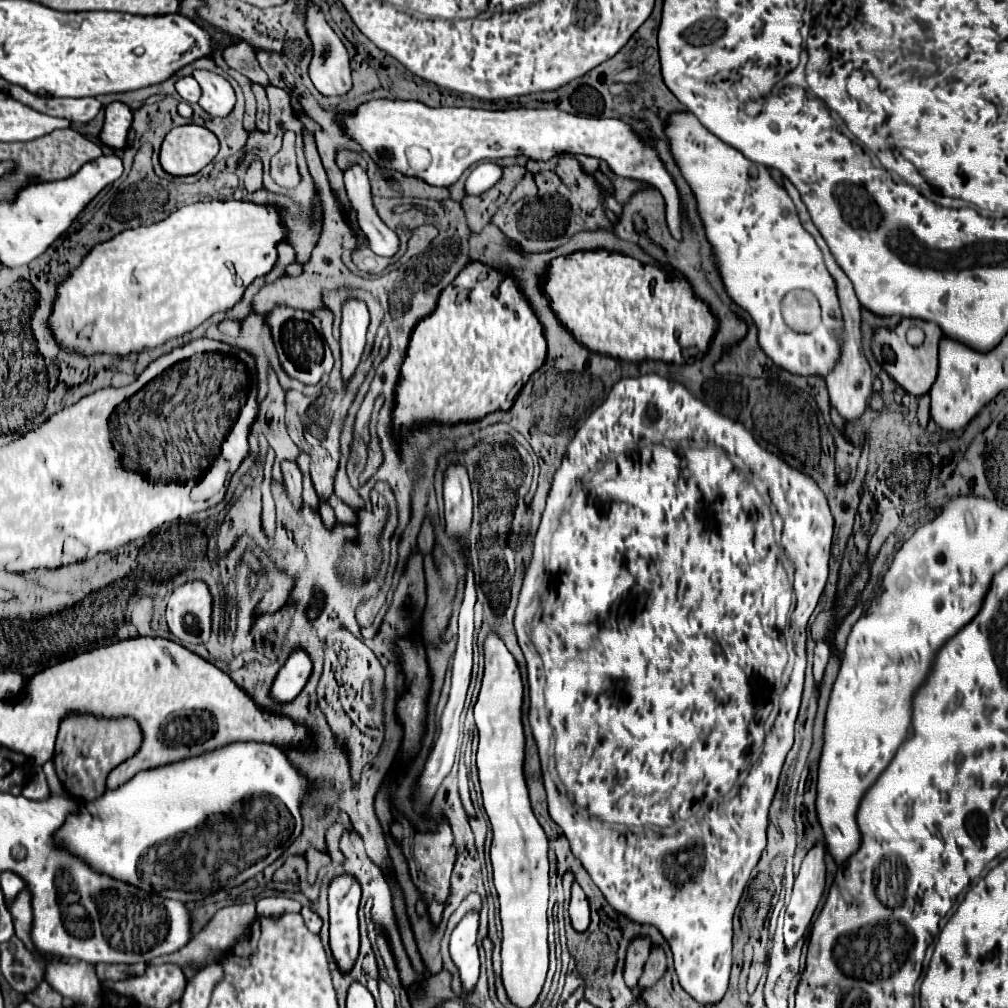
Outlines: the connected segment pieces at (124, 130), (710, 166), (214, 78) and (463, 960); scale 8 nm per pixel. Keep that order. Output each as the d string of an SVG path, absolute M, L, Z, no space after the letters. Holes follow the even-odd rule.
M113 101L105 107L105 118L99 138L107 147L125 149L131 125L133 125L133 111L125 103Z
M691 113L671 115L671 121L667 125L667 137L671 143L673 157L697 197L697 207L699 207L701 219L705 223L707 239L715 249L717 267L719 267L721 279L725 283L725 289L727 289L729 297L739 307L743 307L757 323L761 349L765 351L767 357L773 359L775 365L783 367L789 373L825 377L831 371L831 365L837 361L839 345L841 345L841 321L839 321L841 315L839 315L839 303L835 299L835 281L823 265L823 255L821 255L815 239L803 229L803 225L795 213L791 197L787 195L787 191L781 185L777 185L771 179L767 167L749 161L737 149L733 149L727 143L723 143L721 139L717 139ZM793 289L813 291L817 301L821 303L823 321L815 333L799 335L783 321L781 303L783 303L783 297ZM831 311L835 311L837 317L831 317L829 315Z
M193 71L193 77L199 81L203 89L203 97L199 105L215 117L227 117L235 107L235 91L231 83L211 71Z
M469 911L455 927L451 935L451 943L449 943L451 959L459 967L459 975L461 975L465 991L471 991L479 977L477 931L479 931L479 913Z

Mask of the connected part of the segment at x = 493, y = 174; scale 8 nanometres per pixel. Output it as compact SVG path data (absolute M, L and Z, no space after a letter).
M481 163L471 171L471 175L469 175L467 183L465 183L467 195L481 195L487 189L491 189L499 179L501 179L501 167L499 165Z

